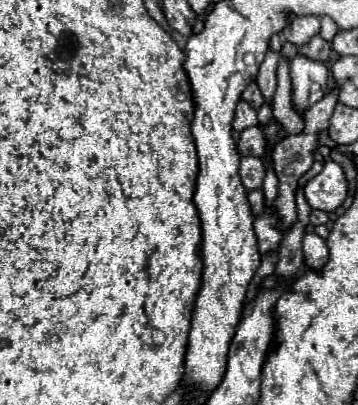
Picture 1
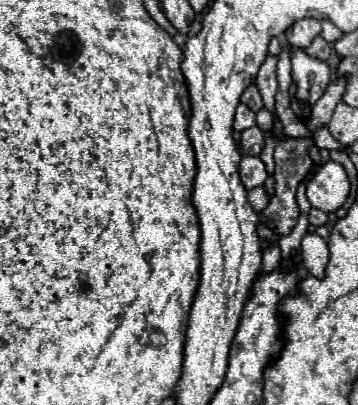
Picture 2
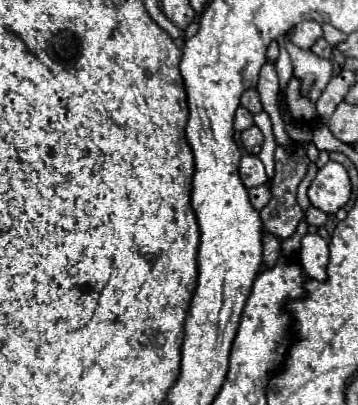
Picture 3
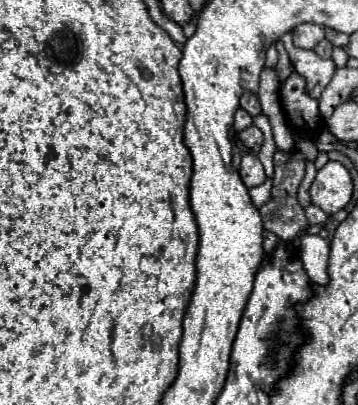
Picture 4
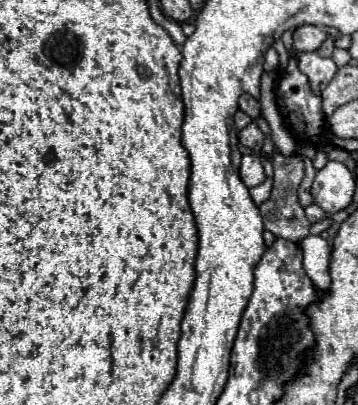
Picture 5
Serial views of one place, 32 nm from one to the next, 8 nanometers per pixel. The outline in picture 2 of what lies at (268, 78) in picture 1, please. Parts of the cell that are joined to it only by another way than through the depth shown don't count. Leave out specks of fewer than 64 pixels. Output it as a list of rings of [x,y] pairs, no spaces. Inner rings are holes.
[[[268,54],[264,64],[260,66],[260,72],[258,72],[258,78],[256,78],[256,86],[260,88],[260,94],[264,98],[264,106],[274,112],[274,94],[278,90],[278,80],[276,80],[276,62],[278,62],[278,56],[272,56]]]

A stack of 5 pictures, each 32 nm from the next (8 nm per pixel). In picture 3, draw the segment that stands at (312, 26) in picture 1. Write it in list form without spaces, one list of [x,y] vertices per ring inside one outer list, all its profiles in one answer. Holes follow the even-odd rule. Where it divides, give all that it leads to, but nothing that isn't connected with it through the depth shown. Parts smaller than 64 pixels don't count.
[[[304,20],[304,22],[296,24],[288,32],[288,36],[290,36],[292,44],[296,44],[298,48],[308,50],[318,38],[322,38],[322,26],[318,22],[314,22],[314,20]]]

